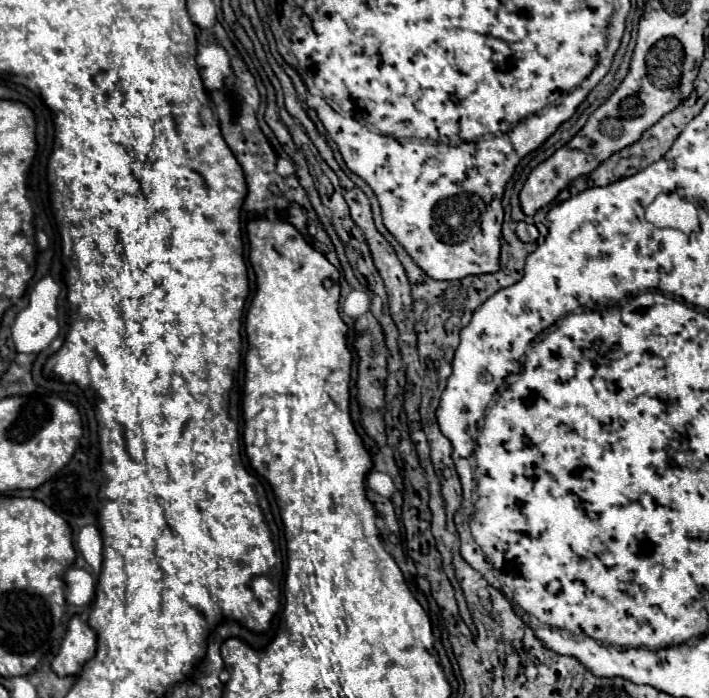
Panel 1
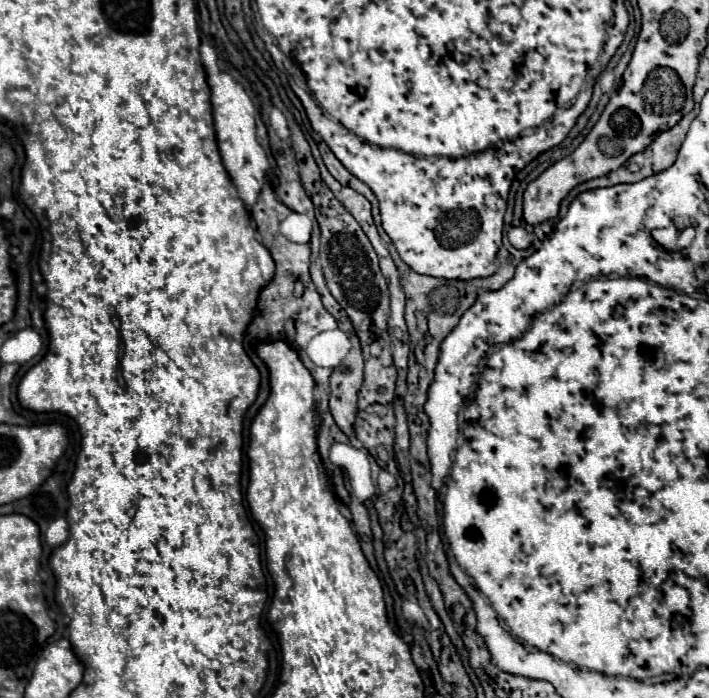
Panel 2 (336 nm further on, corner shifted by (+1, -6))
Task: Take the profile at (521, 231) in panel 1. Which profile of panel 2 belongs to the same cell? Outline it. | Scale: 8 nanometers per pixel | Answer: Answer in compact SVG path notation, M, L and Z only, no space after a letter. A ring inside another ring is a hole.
M512 226L508 232L508 240L517 249L528 248L534 240L534 234L527 231L525 227Z

